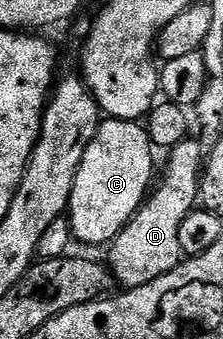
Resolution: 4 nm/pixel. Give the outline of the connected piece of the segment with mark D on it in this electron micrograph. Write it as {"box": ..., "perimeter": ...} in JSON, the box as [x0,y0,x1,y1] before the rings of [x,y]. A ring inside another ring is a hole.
{"box":[108,137,204,289],"perimeter":[[[187,137],[176,146],[169,148],[170,160],[167,161],[163,171],[161,168],[160,178],[157,180],[156,186],[147,194],[142,206],[127,223],[126,228],[109,244],[110,263],[108,262],[108,271],[113,282],[115,279],[116,282],[122,283],[118,285],[123,288],[129,289],[148,285],[152,281],[156,281],[156,277],[176,269],[178,264],[182,262],[184,256],[180,249],[180,221],[184,221],[184,217],[188,217],[188,213],[199,206],[198,186],[202,180],[204,161],[200,157],[197,143],[197,138]]]}

